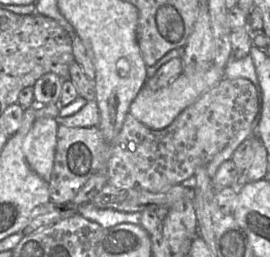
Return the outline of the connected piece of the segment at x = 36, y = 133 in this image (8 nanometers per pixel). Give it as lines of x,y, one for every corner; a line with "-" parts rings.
36,118
23,143
27,163
48,182
53,170
58,126
54,118

